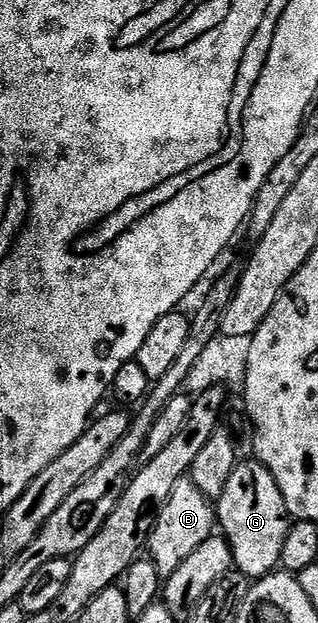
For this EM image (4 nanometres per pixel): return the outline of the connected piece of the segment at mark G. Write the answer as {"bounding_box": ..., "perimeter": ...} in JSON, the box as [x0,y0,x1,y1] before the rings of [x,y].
{"bounding_box":[215,459,291,579],"perimeter":[[[256,459],[242,460],[237,464],[231,479],[227,479],[227,487],[223,487],[223,495],[216,498],[215,517],[219,522],[220,532],[229,542],[236,572],[244,573],[250,579],[260,579],[268,577],[281,565],[283,543],[287,539],[291,518],[289,512],[285,509],[285,500],[271,475],[271,471],[260,461]]]}

